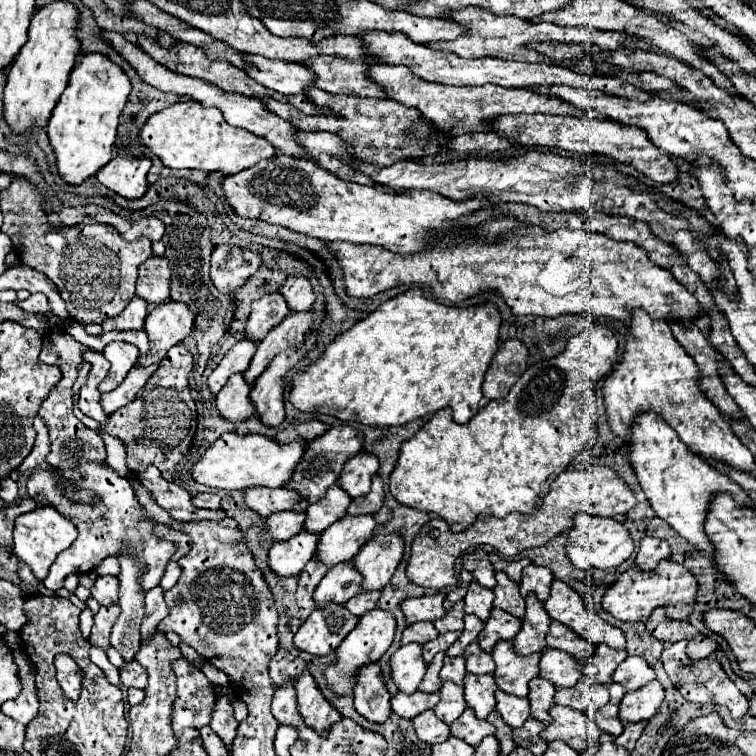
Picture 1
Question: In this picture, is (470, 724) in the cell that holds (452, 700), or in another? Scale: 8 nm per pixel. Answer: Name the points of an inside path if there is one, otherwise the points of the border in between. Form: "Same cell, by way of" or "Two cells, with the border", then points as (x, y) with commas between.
Two cells, with the border (450, 726), (462, 715), (467, 707)

